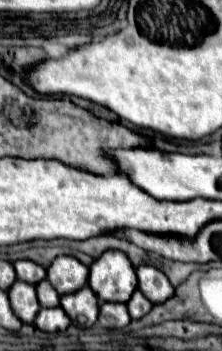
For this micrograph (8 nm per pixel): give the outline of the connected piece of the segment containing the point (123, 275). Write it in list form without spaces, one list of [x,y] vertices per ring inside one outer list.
[[[106,251],[90,265],[88,287],[100,301],[126,303],[138,287],[130,259],[122,251]]]

